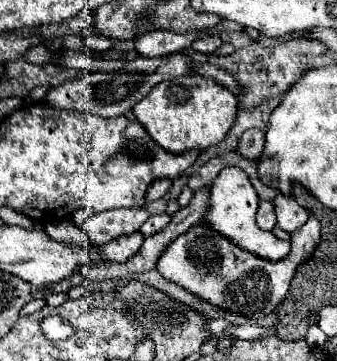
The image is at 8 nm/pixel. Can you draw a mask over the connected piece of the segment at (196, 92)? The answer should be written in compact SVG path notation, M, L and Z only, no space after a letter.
M185 75L153 87L153 91L133 107L133 113L157 145L171 153L183 153L189 149L207 149L225 137L237 119L237 97L213 79Z

